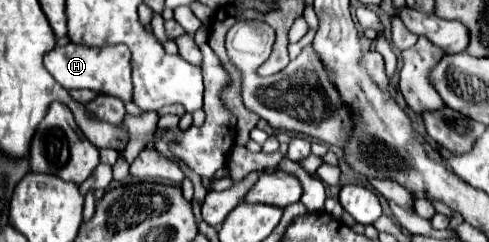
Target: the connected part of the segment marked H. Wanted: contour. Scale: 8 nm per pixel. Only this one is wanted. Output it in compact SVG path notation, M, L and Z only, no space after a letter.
M80 43L56 45L44 55L44 67L48 73L68 91L72 89L92 89L98 93L114 95L122 101L132 99L132 77L130 77L130 51L124 45L114 47L88 47Z

